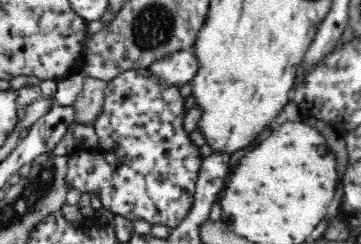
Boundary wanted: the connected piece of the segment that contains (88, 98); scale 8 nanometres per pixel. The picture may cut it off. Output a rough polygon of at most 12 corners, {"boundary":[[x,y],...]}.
{"boundary":[[86,77],[76,97],[74,123],[93,128],[107,83]]}

